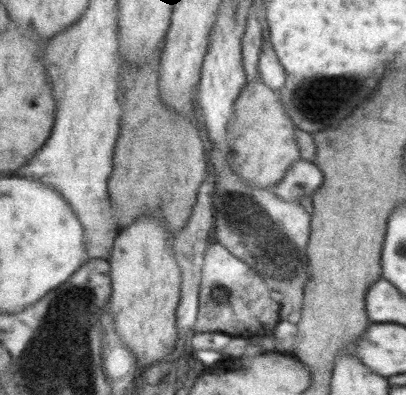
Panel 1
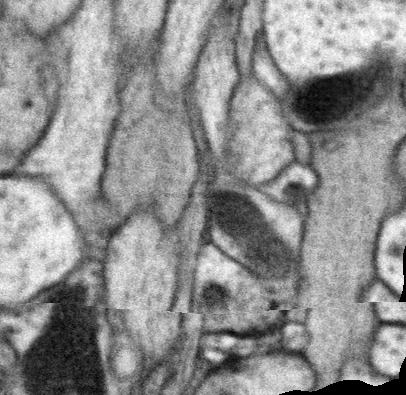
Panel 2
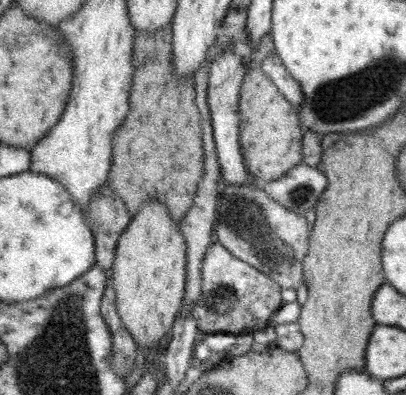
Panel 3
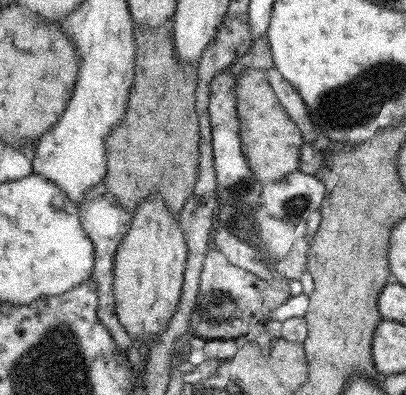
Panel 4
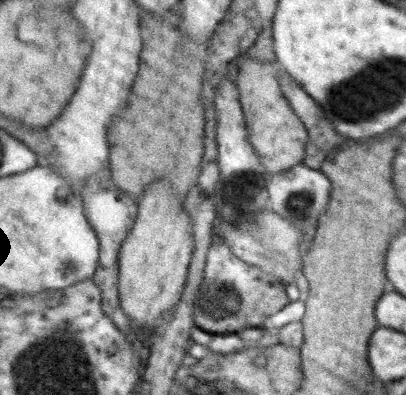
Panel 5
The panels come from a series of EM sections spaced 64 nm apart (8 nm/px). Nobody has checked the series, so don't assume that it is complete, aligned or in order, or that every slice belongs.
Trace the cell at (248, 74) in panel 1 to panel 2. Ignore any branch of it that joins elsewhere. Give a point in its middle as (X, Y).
(248, 22)

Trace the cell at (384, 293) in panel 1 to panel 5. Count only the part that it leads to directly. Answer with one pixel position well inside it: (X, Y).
(395, 313)

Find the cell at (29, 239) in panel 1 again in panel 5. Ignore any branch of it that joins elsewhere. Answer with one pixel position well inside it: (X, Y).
(32, 236)

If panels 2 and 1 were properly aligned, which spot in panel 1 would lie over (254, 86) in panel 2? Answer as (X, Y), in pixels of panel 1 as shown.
(261, 86)

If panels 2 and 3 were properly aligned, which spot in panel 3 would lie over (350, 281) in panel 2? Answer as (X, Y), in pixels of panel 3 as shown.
(357, 281)

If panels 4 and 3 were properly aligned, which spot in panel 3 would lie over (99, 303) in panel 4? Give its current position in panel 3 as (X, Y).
(103, 297)

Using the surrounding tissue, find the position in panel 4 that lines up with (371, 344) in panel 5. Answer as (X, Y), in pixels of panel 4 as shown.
(375, 338)

